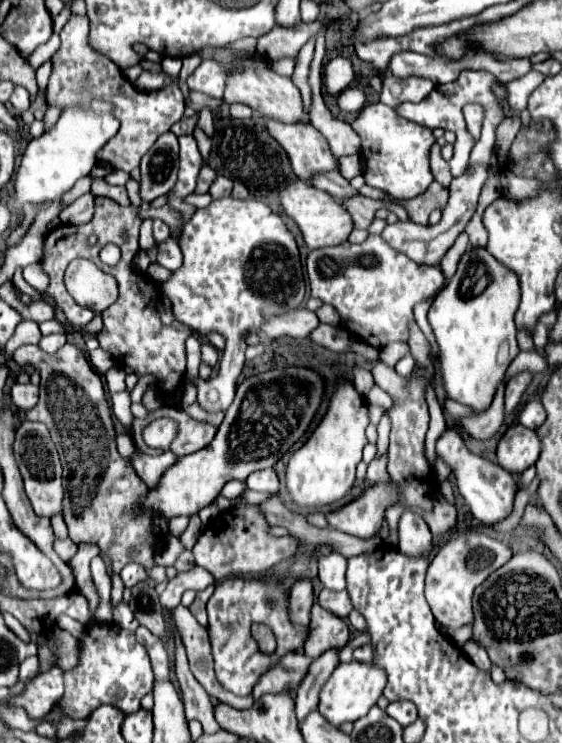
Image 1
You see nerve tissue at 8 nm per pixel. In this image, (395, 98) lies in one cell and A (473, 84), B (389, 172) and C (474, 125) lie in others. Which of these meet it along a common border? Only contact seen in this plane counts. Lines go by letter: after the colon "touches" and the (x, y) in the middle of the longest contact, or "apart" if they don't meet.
A: touches (415, 102)
B: touches (387, 106)
C: apart

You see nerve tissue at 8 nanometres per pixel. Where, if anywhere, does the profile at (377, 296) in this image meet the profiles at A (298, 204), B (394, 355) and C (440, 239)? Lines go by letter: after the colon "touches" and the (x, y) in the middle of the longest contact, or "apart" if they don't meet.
A: touches (329, 246)
B: touches (392, 343)
C: touches (404, 253)

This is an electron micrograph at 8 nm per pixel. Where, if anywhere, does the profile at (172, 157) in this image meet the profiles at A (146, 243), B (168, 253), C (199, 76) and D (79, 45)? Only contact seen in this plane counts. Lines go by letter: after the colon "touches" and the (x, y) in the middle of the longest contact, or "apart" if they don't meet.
A: apart
B: apart
C: apart
D: touches (151, 146)

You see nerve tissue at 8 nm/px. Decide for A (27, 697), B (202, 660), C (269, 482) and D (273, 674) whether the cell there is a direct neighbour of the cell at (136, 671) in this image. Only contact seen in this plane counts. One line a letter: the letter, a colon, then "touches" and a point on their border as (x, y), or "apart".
A: touches (64, 686)
B: apart
C: apart
D: apart

